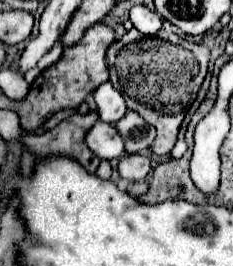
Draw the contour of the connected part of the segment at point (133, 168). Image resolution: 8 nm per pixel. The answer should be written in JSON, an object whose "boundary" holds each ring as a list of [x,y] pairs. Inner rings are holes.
{"boundary":[[[124,154],[118,164],[120,178],[142,180],[150,174],[150,158],[146,154]]]}

